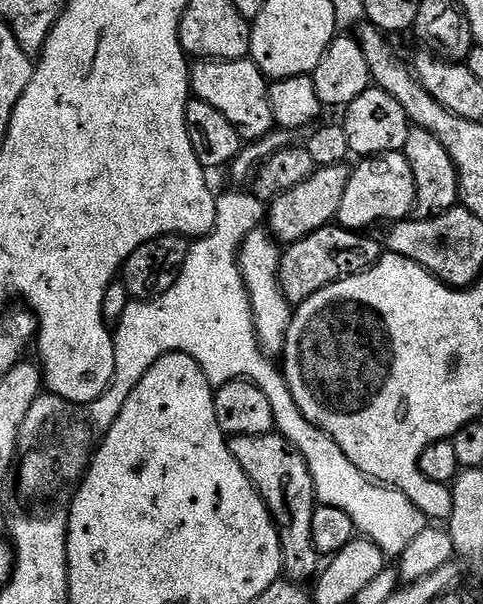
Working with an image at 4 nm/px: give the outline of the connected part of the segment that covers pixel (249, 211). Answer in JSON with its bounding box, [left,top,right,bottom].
[90,192,429,555]

